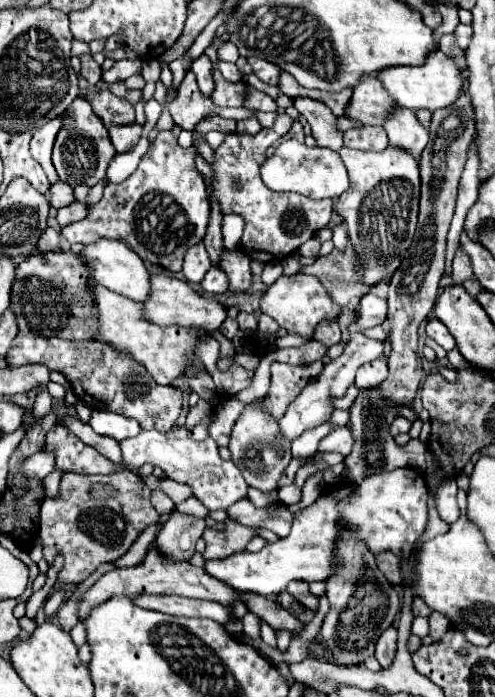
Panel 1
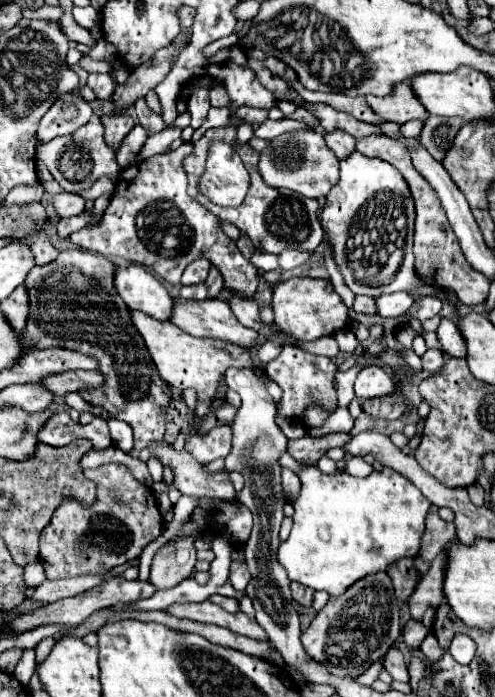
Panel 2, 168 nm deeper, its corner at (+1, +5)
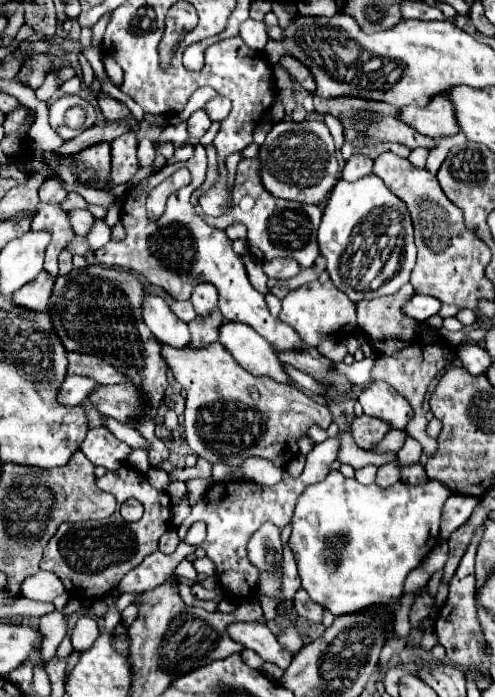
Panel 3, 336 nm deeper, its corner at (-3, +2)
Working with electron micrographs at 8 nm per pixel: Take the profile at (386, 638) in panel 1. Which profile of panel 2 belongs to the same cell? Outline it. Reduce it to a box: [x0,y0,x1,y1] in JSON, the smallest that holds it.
[383,645,409,681]

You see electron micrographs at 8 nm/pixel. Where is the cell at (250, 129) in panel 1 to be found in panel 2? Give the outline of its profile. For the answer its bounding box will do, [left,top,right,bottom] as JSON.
[237,119,253,145]

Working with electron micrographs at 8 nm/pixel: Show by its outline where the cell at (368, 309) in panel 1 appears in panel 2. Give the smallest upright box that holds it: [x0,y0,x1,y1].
[375,293,415,317]

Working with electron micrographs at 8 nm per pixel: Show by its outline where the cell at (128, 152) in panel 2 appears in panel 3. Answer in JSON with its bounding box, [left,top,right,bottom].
[137,140,155,166]

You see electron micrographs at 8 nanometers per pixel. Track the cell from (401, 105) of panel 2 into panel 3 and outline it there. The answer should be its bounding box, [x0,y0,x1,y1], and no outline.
[401,94,459,138]

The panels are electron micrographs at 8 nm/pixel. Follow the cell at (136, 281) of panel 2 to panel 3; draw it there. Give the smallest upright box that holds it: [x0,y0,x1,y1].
[143,296,191,348]

